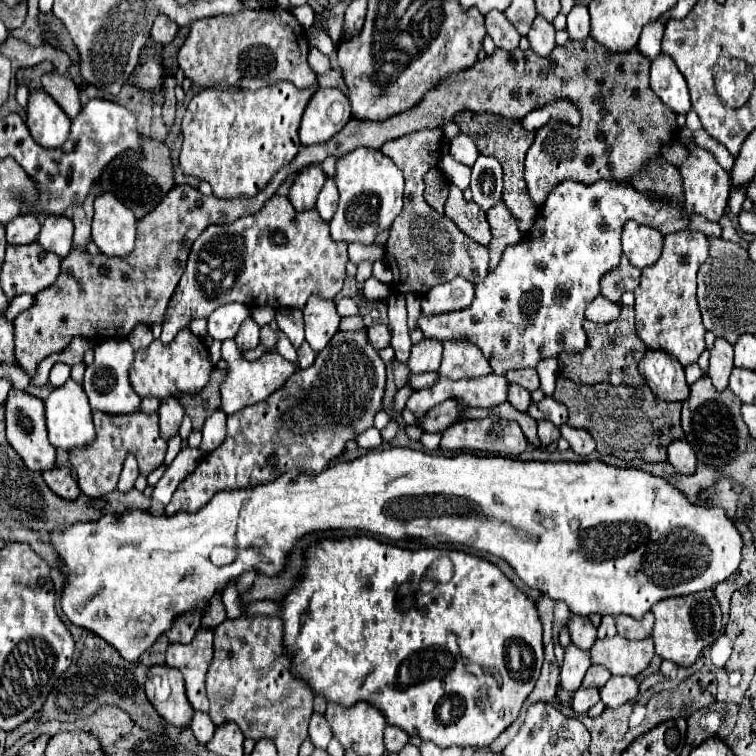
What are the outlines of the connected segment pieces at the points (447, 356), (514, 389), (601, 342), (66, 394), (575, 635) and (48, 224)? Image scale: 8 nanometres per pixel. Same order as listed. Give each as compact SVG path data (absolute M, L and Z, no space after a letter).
M447 342L443 344L443 360L439 368L439 376L449 380L465 380L465 378L481 378L491 374L491 366L483 352L467 342Z
M511 384L511 396L507 398L519 412L527 412L531 406L531 394L525 388L519 388L519 384Z
M623 306L623 316L615 324L585 324L587 328L587 348L575 356L559 356L559 374L577 382L577 384L625 384L625 386L643 386L645 380L637 372L637 364L645 354L643 342L635 334L635 312L631 306Z
M67 380L63 386L53 388L53 392L45 400L45 418L47 418L47 430L49 430L49 442L55 448L61 448L65 452L73 448L85 448L93 444L95 430L93 430L93 418L87 394L83 386L79 386L73 380Z
M573 616L569 622L569 634L575 646L581 650L589 650L593 642L597 640L597 628L589 622L589 618L583 616Z
M45 216L39 232L39 244L57 256L67 256L73 248L73 224L67 216Z

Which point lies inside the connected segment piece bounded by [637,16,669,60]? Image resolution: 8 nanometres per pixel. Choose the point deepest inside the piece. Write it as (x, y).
(649, 44)

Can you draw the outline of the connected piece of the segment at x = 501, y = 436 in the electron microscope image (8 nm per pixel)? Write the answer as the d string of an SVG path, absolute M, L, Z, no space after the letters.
M465 420L443 432L443 450L481 450L503 458L517 458L527 450L527 436L517 422L509 420Z

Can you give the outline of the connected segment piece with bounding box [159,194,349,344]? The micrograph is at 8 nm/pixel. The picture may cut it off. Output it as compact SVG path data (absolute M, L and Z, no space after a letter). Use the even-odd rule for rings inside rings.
M275 194L259 212L231 224L209 226L195 240L185 274L169 302L159 340L171 344L191 320L207 318L215 308L227 302L241 302L249 308L271 306L301 310L311 294L335 298L343 286L347 262L347 244L331 240L327 222L315 208L297 212L287 196ZM223 266L235 266L231 288L223 288L223 274L227 274Z

